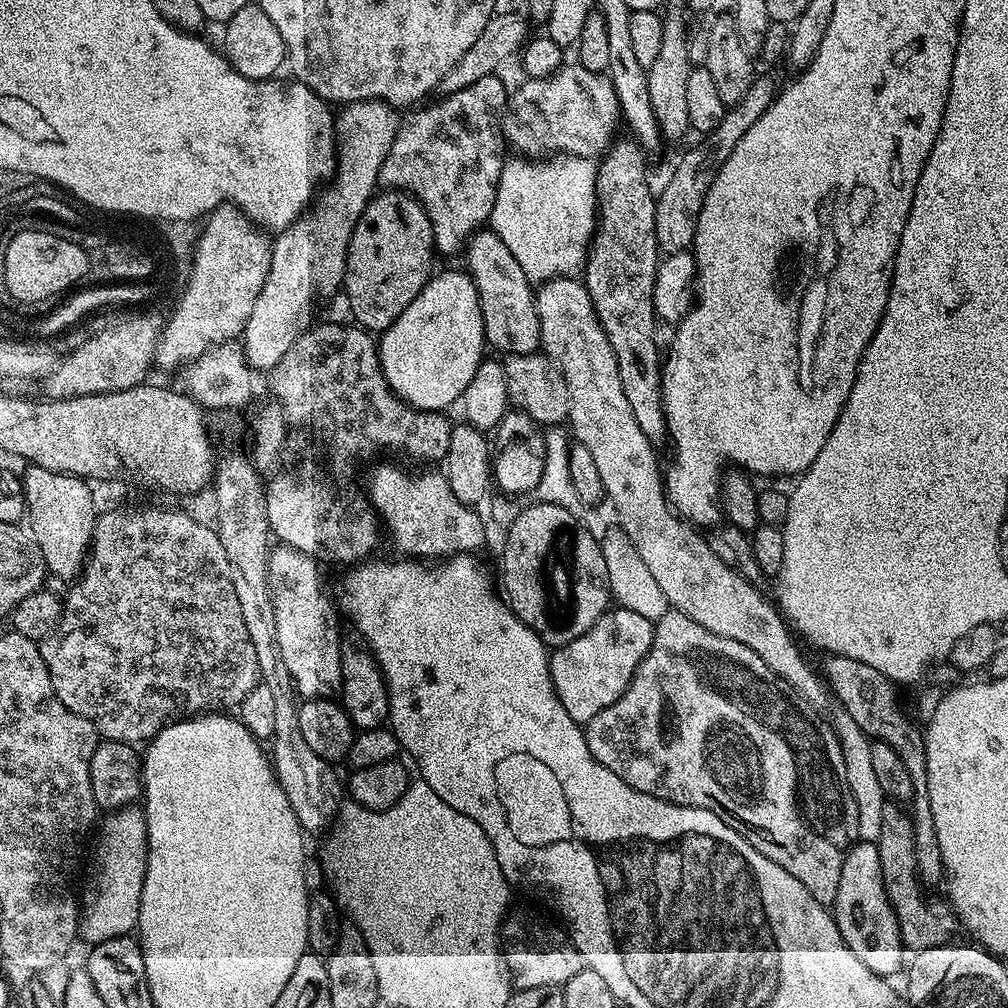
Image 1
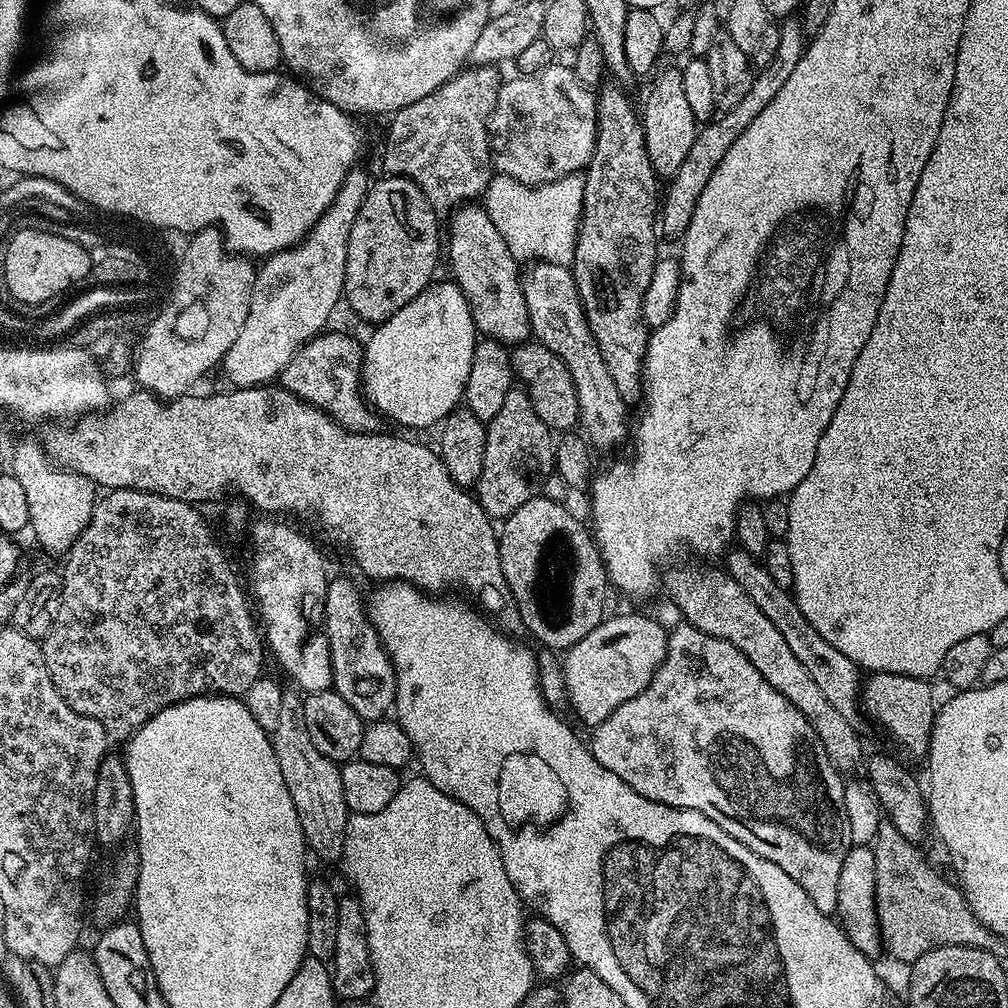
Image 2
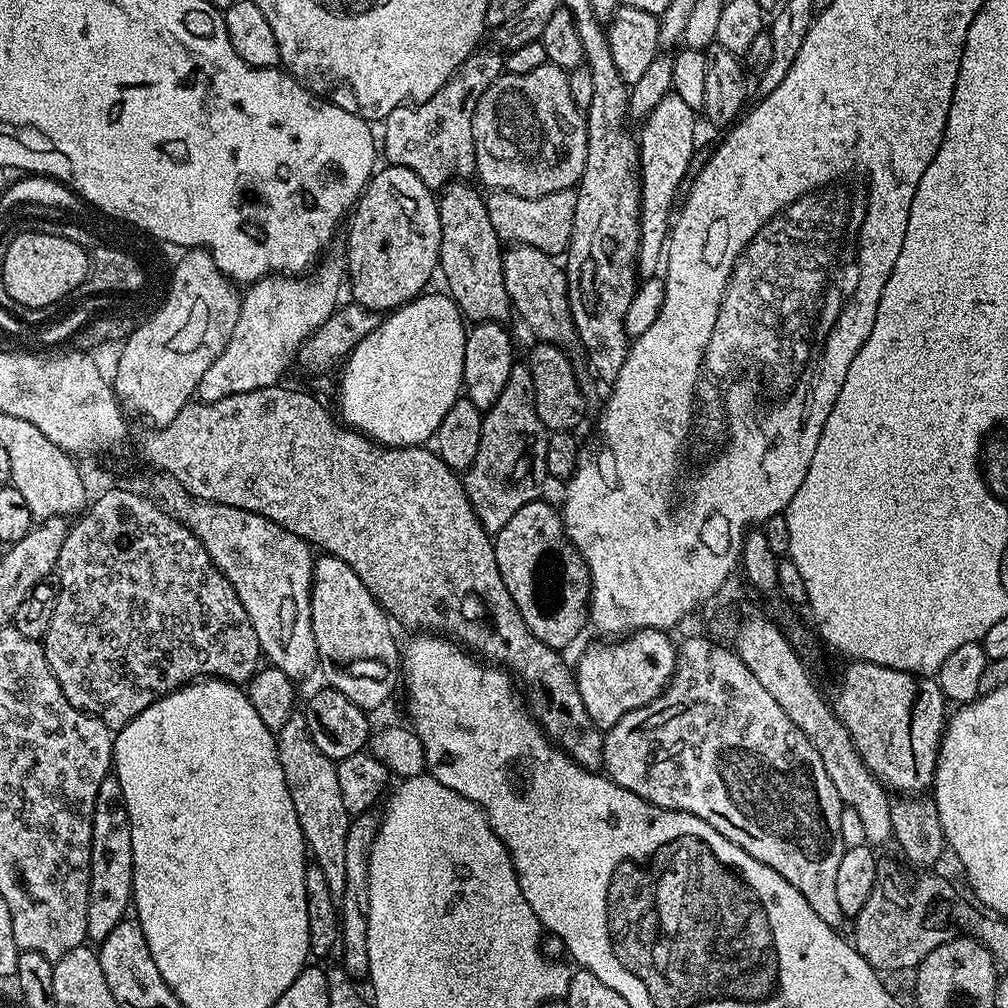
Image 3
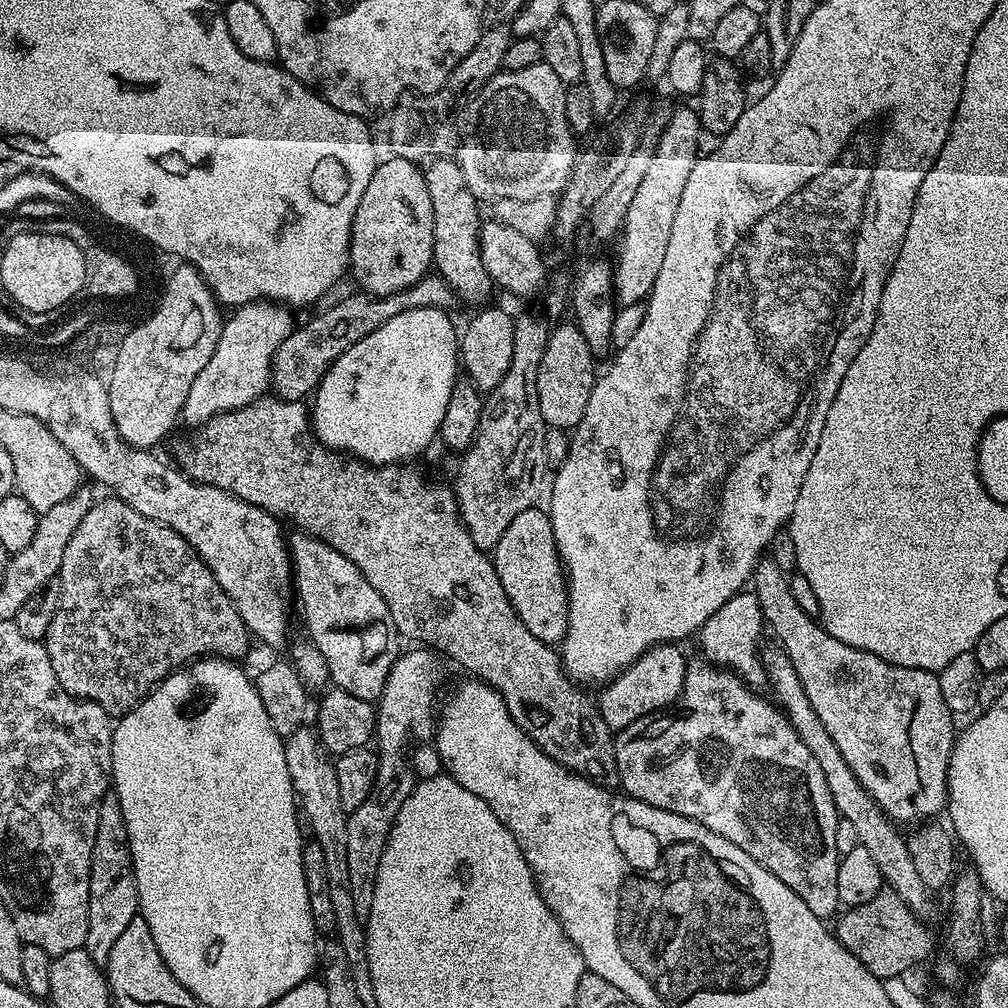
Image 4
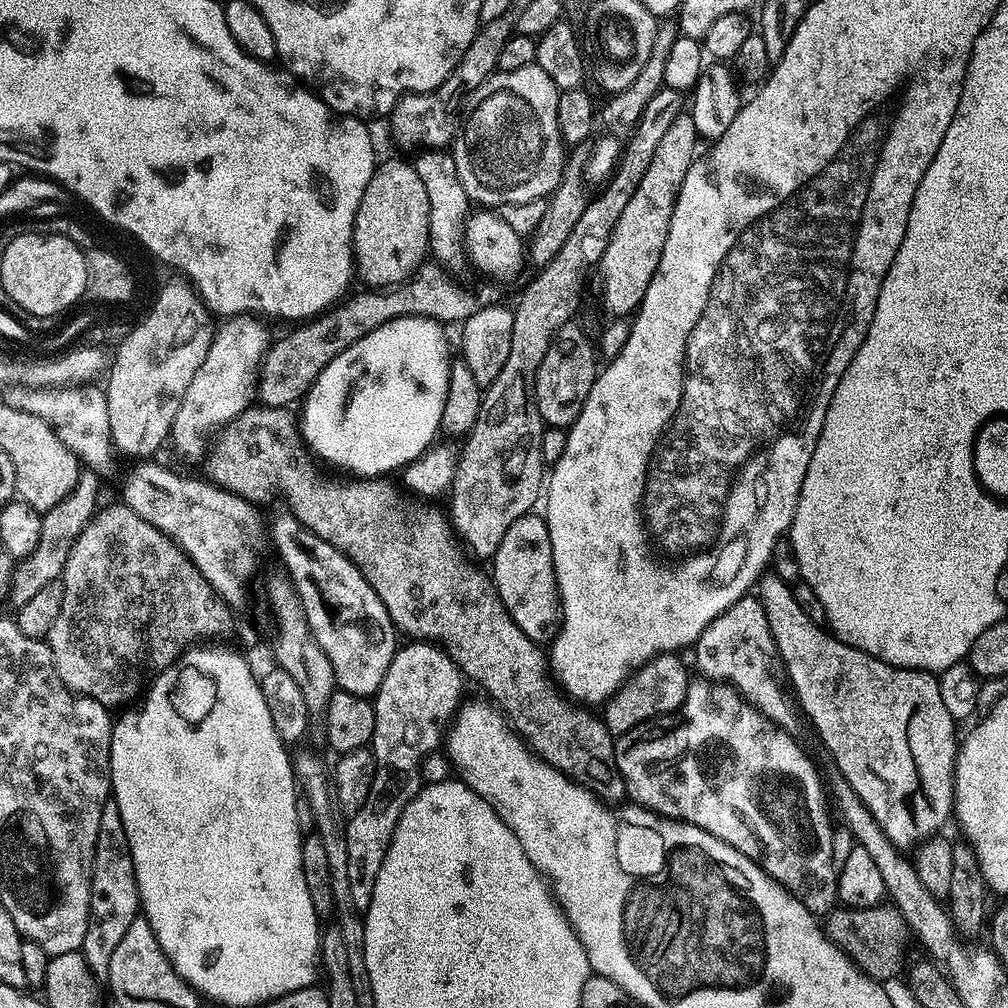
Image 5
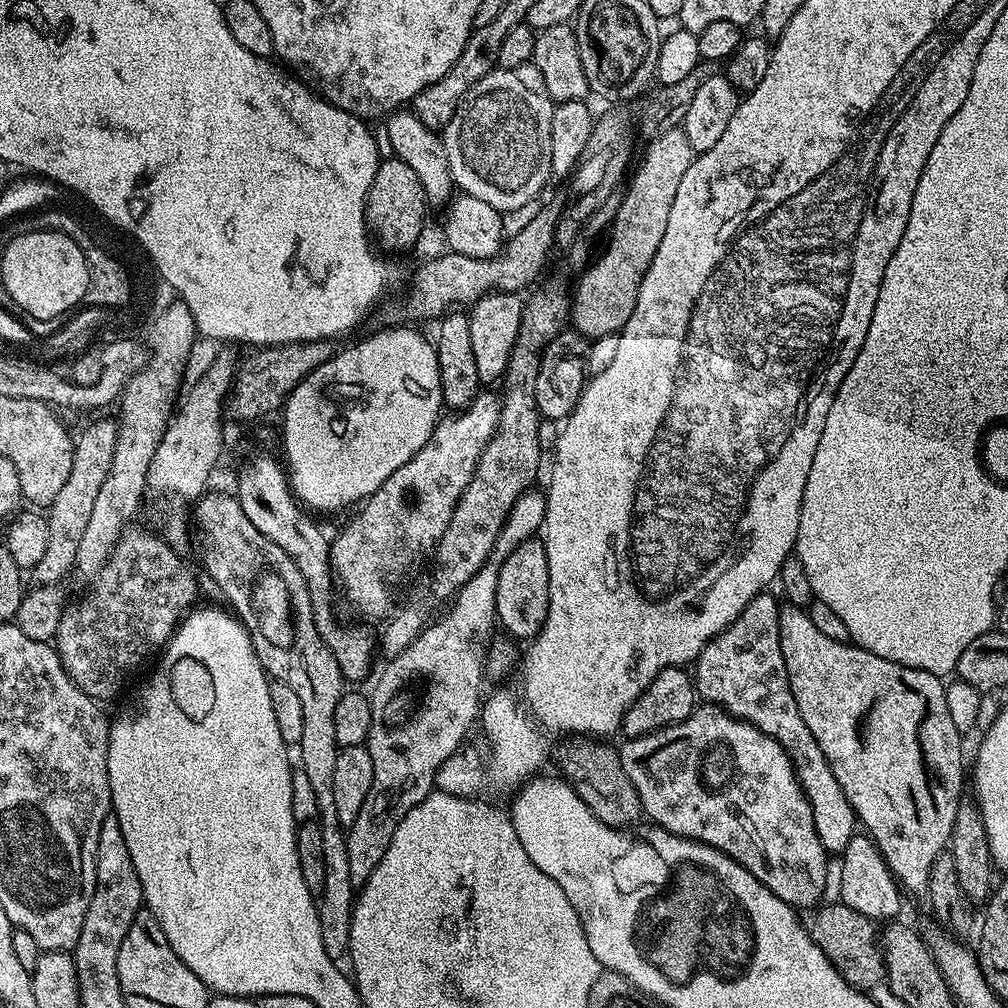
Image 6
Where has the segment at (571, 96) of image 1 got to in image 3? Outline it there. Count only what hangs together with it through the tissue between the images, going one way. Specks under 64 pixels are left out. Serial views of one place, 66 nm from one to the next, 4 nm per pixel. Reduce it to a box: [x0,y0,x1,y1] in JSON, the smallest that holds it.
[472,64,587,198]

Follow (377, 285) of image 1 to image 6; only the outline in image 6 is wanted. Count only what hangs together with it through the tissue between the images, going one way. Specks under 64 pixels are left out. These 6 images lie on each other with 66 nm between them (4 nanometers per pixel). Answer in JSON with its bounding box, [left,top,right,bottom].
[364,158,426,247]

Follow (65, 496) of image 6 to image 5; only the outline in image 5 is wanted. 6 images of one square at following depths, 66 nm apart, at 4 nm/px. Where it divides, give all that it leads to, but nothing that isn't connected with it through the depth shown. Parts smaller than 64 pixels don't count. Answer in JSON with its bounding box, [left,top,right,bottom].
[10,471,100,606]

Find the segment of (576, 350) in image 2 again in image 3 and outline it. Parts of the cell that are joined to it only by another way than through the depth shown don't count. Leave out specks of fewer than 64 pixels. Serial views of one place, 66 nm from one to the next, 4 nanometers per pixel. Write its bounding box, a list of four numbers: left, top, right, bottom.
[502,244,577,346]

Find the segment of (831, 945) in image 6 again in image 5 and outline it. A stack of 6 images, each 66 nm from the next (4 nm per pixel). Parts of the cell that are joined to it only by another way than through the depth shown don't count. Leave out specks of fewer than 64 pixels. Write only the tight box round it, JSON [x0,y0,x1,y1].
[822,906,906,980]

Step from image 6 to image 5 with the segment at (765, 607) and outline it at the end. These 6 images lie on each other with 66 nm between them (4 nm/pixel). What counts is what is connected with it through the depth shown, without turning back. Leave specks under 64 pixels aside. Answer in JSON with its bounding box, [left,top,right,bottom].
[695,594,802,732]

